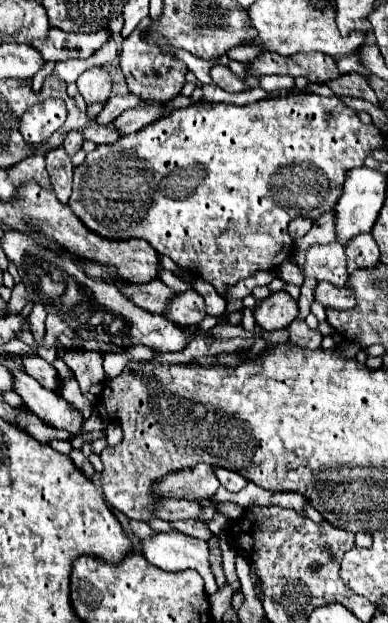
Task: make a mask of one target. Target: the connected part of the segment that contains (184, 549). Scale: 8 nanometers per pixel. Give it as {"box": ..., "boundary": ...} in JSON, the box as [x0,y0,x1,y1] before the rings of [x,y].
{"box":[142,532,218,596],"boundary":[[[160,532],[154,534],[152,538],[142,540],[142,554],[148,558],[150,564],[168,570],[168,572],[178,572],[178,570],[198,570],[198,574],[206,582],[206,592],[212,596],[218,586],[216,580],[210,572],[210,562],[208,562],[208,544],[204,540],[192,538],[182,532]]]}

